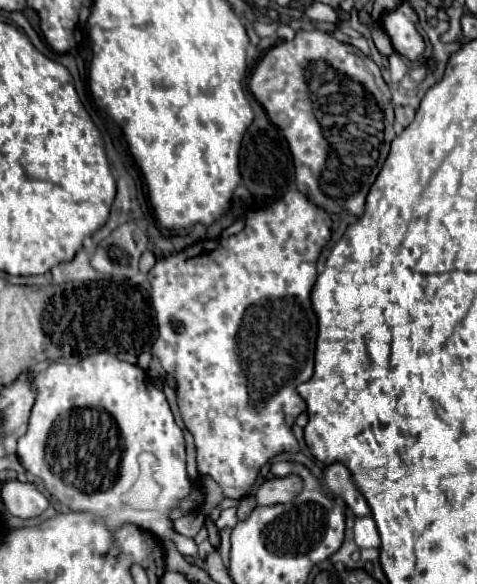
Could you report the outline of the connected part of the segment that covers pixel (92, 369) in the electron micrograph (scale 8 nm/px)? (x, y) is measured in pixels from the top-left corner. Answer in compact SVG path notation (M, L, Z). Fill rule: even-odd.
M109 353L85 357L77 365L51 363L33 379L35 403L29 415L27 433L17 443L21 465L43 483L43 489L71 511L87 511L101 517L107 525L133 523L153 531L159 539L173 539L179 553L197 557L193 539L173 531L169 513L191 491L185 471L185 439L175 423L163 391L145 379L147 373L131 363L119 361ZM149 453L159 461L159 473L141 473L139 457Z

